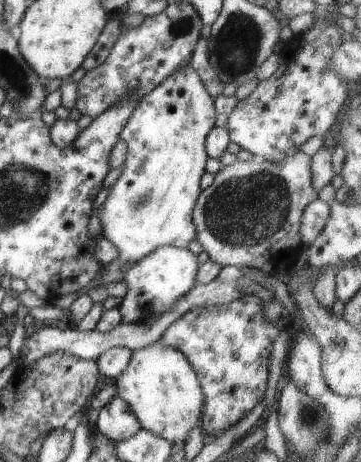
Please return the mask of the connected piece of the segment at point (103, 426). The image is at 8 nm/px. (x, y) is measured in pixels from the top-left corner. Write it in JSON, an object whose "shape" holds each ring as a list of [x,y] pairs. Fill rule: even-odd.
{"shape":[[[119,395],[99,410],[96,432],[119,442],[135,436],[142,429],[135,413]]]}

